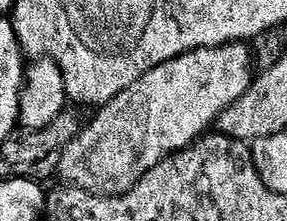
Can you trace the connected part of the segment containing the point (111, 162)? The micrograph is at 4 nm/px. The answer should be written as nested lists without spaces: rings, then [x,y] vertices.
[[[230,42],[224,46],[194,50],[153,68],[153,72],[145,72],[145,76],[141,76],[133,88],[125,88],[121,96],[98,107],[96,114],[99,115],[88,126],[86,123],[73,144],[65,148],[57,171],[58,177],[63,177],[62,181],[66,185],[76,186],[104,198],[115,198],[129,192],[138,184],[141,176],[145,176],[145,172],[208,133],[216,125],[221,112],[245,96],[253,81],[251,70],[253,55],[250,45],[247,42]]]

